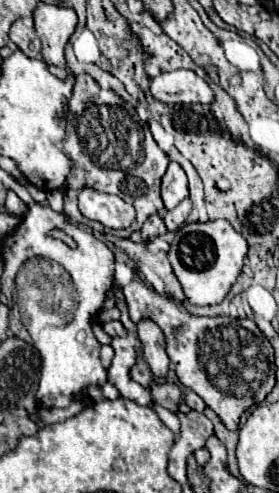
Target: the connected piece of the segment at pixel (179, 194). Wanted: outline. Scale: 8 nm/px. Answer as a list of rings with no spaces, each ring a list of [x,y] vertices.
[[[170,162],[168,170],[166,170],[164,178],[162,178],[162,200],[164,200],[166,210],[172,210],[184,198],[188,198],[188,180],[186,180],[186,174],[180,168],[180,164]]]

